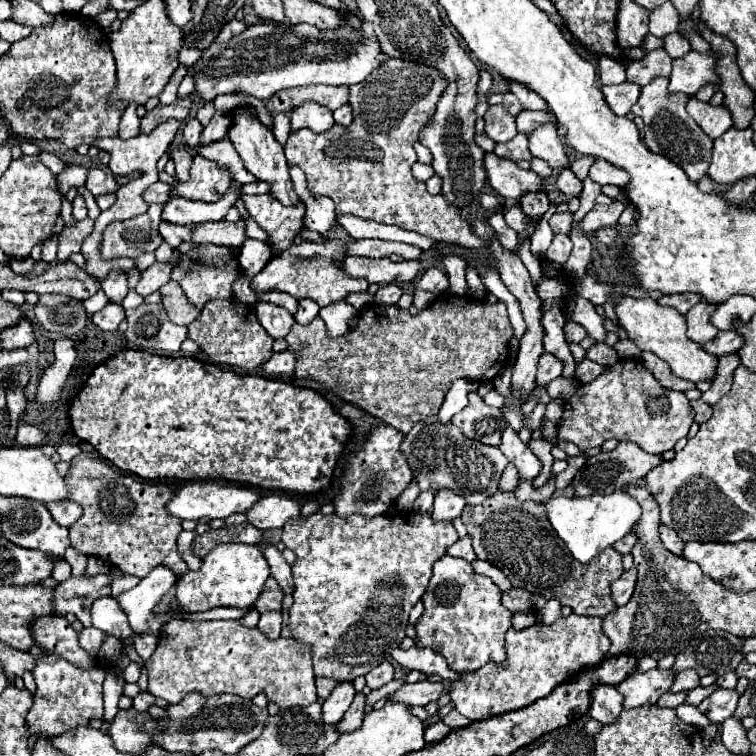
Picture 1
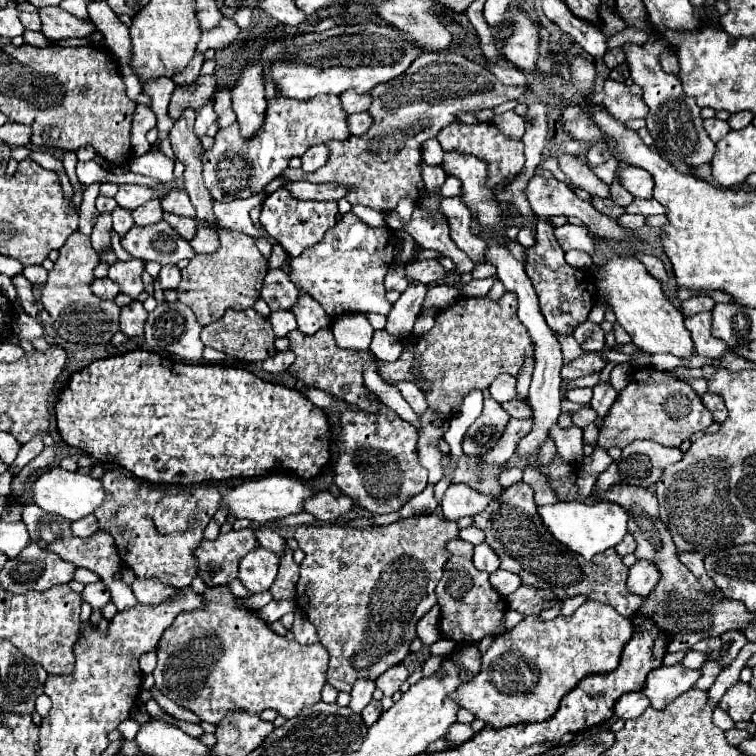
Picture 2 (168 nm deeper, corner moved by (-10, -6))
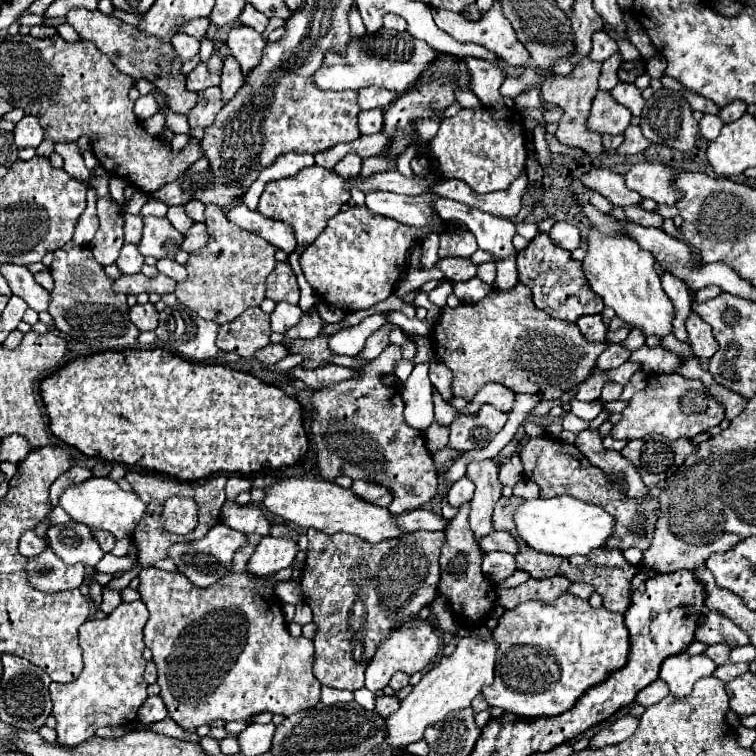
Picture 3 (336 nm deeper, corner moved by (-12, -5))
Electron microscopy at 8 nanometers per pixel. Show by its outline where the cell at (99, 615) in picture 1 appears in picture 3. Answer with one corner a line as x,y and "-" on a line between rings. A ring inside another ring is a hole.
106,585
102,587
102,603
100,603
100,609
110,615
118,605
122,603
122,591
120,589
108,589

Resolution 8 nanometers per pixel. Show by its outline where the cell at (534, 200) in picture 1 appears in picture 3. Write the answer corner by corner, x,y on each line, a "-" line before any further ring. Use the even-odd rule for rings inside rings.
540,233
536,239
530,241
530,245
524,251
518,253
518,273
520,273
520,283
528,285
534,293
534,305
546,311
550,317
564,321
578,321
578,317
582,315
602,313
604,309
600,297
592,293
582,273
582,265
572,265
570,253
566,249
552,245
546,233

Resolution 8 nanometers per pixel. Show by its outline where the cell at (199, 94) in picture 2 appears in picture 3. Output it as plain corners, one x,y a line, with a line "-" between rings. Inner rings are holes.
212,53
212,57
206,63
200,61
186,75
186,85
190,91
200,91
200,89
220,85
220,73
222,73
222,59
218,53

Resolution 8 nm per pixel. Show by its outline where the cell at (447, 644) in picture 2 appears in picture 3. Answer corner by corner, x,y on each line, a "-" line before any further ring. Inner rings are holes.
461,637
457,639
456,649
452,655
442,657
442,661
424,673
422,681
412,689
412,693
402,701
400,709
388,717
388,737
384,745
376,751
408,747
414,741
420,741
424,729
450,711
470,707
472,699
482,691
482,687
492,685
494,667
496,667
496,649
498,643
492,637

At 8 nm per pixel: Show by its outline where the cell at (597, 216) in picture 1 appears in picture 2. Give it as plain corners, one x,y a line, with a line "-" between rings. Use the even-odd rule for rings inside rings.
622,214
622,216
616,218
616,222
626,230
638,230
638,228
644,226
644,216
640,216
640,214

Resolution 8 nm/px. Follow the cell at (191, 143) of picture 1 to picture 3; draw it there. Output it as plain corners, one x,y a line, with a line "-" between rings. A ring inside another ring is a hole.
208,87
198,93
198,103
196,107
190,109
188,113
188,123
190,127
208,127
216,119
216,113
222,109
222,91
220,87

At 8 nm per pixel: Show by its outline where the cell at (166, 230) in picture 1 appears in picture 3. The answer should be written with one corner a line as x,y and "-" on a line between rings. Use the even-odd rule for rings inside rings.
170,207
166,217
170,219
170,223
172,223
180,233
186,233
186,231
194,225
194,221
184,213
184,207

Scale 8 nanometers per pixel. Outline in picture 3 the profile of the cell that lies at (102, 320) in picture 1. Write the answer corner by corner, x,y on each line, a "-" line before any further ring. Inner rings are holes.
152,303
134,305
130,309
130,317
132,317
132,323
138,325
140,331
152,331
158,325
158,311

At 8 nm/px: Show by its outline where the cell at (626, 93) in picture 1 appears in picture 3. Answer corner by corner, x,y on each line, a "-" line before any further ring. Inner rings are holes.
618,83
612,91
612,97
622,103
624,107
628,107
632,111
632,115
640,115
642,113
642,107
644,107
644,99
640,95
640,89
632,83

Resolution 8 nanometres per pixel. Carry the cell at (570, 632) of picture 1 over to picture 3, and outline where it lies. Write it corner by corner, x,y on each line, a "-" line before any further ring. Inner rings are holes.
562,593
552,603
528,601
506,609
492,635
498,641
496,677
482,693
488,705
518,717
554,717
572,709
590,687
622,669
630,653
622,613
592,609
588,601
570,593

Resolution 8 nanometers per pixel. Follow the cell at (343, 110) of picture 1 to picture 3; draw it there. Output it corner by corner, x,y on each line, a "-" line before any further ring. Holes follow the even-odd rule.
376,107
376,109
368,109
368,111
360,111
358,125
360,125
362,135
380,133
382,125
384,125
384,109

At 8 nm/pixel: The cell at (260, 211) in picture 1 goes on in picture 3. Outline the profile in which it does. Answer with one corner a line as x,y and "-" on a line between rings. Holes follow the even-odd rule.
318,165
306,167
298,171
294,177
284,177
278,181
270,181
260,197
258,211
276,221
284,221
294,225
296,241
302,247
308,247
328,225
328,221
350,201
348,179
340,177
334,169
324,169

